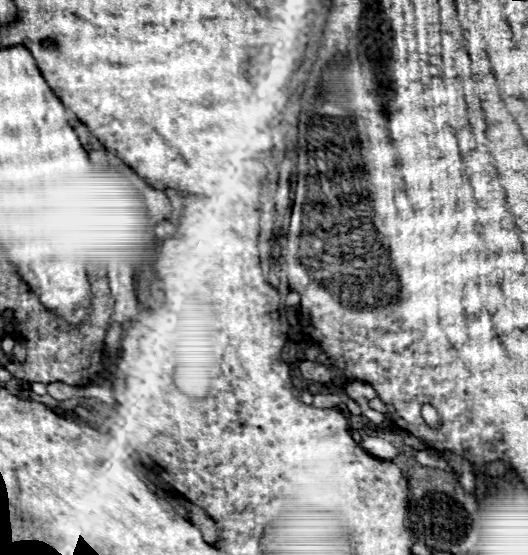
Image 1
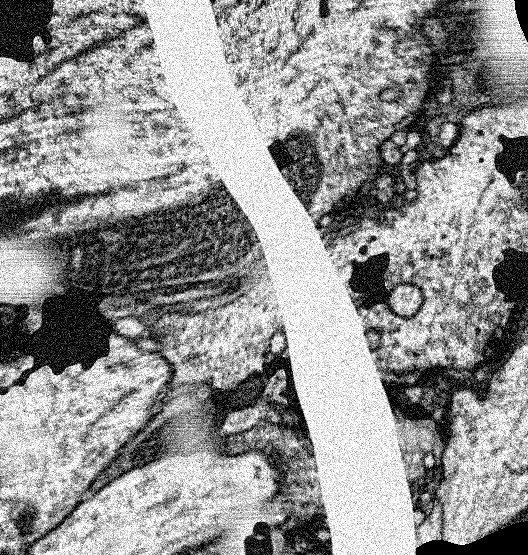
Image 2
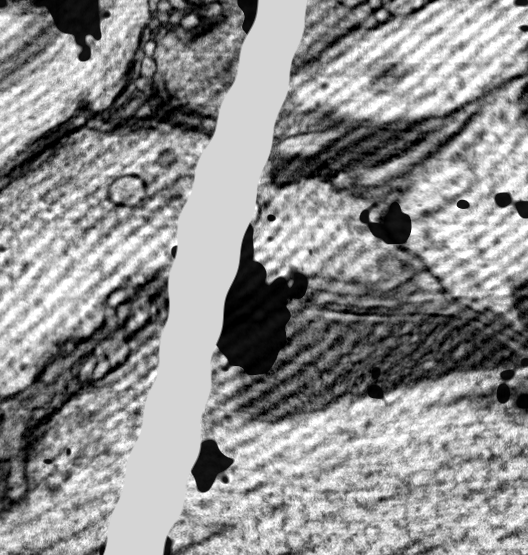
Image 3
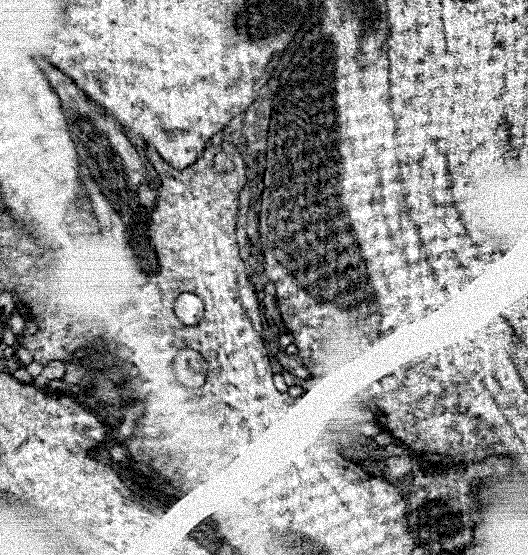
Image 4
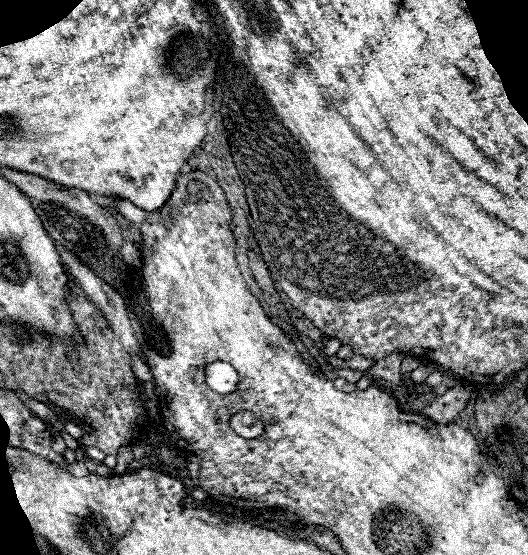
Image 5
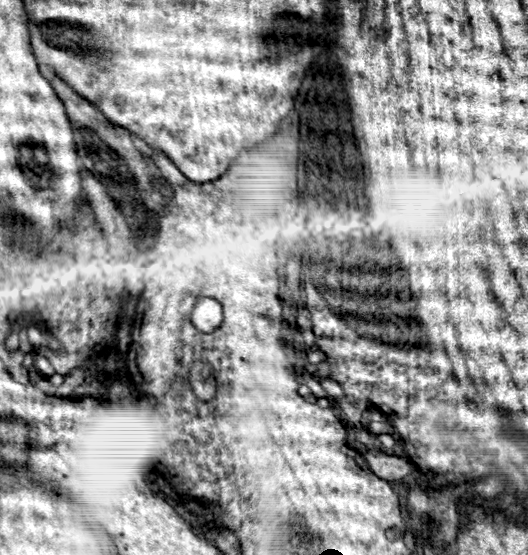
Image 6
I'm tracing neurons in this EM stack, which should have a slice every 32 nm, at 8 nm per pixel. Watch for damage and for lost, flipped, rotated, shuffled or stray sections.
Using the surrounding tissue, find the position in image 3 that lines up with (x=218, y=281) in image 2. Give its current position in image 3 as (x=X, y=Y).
(x=324, y=306)

